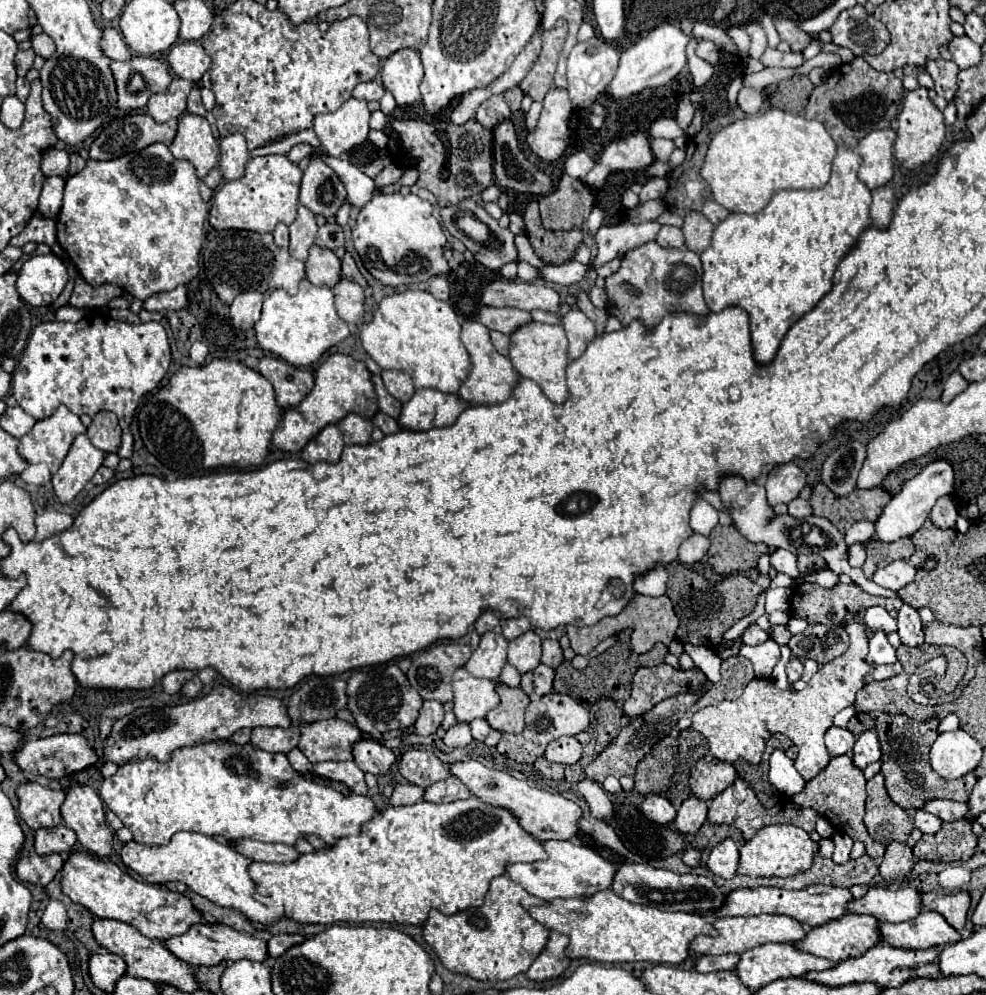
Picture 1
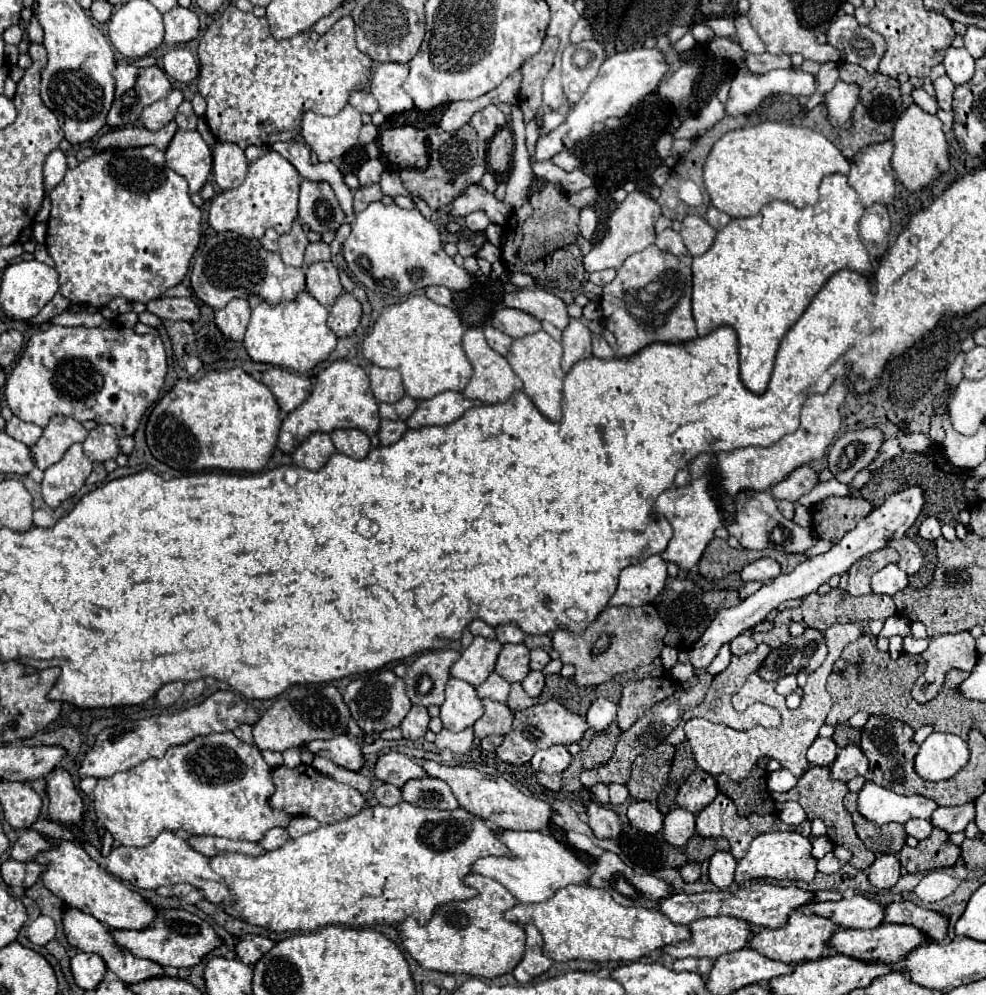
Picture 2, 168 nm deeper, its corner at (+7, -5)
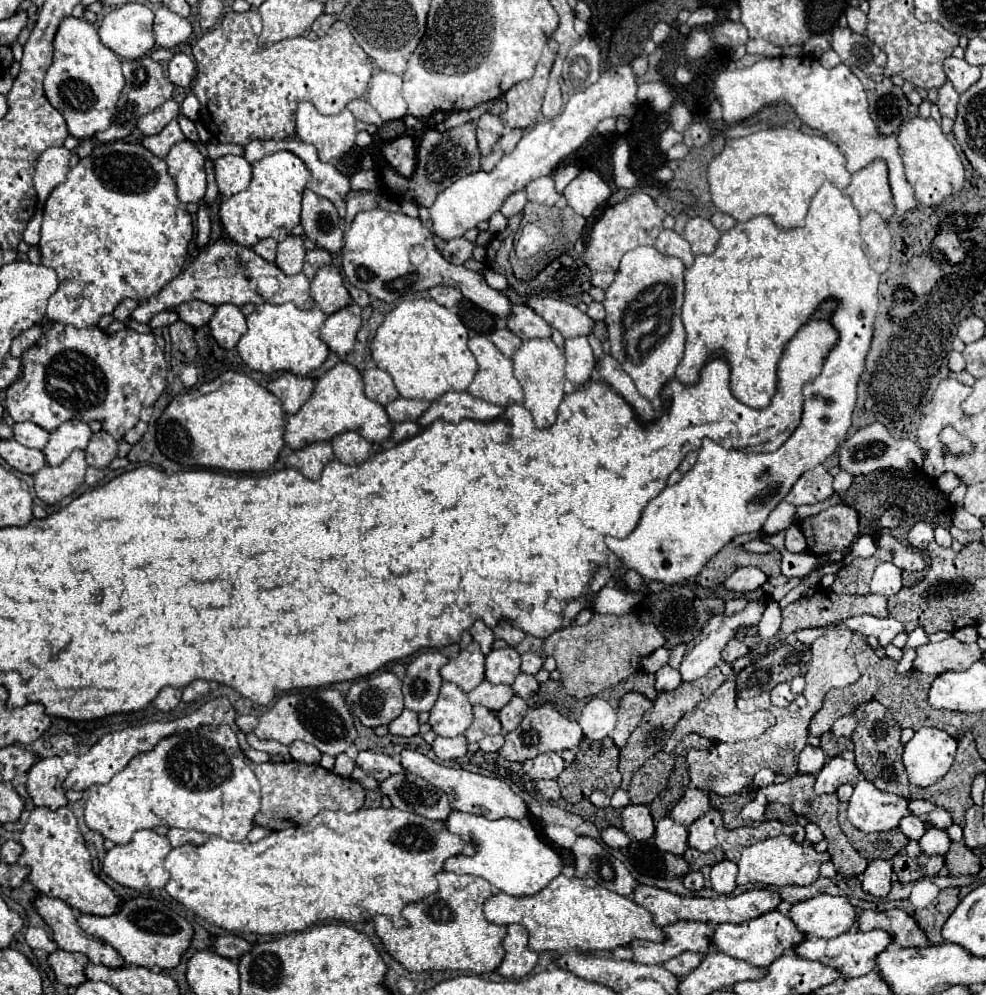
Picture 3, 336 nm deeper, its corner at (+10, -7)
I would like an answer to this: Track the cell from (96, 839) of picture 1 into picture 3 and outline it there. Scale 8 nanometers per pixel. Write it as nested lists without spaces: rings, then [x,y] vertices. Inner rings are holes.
[[[58,755],[38,759],[26,773],[26,789],[36,807],[58,809],[68,801],[64,797],[62,781],[68,775],[62,759]]]

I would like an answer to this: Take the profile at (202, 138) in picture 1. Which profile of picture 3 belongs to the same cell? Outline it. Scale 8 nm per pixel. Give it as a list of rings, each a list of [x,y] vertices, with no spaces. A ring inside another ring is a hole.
[[[192,141],[176,143],[164,159],[168,163],[168,173],[176,181],[178,199],[188,203],[200,203],[206,193],[206,157],[198,151]]]

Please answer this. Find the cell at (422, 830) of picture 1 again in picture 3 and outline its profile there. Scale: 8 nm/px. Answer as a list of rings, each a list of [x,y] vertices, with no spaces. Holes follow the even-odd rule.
[[[376,807],[376,809],[358,809],[354,813],[346,813],[346,811],[330,811],[324,809],[320,811],[310,823],[300,825],[300,827],[290,827],[290,829],[282,829],[282,831],[272,831],[268,837],[250,843],[250,841],[226,841],[222,837],[210,835],[206,843],[202,845],[192,845],[192,843],[184,843],[182,847],[174,847],[166,859],[164,859],[164,867],[170,871],[170,881],[166,883],[166,891],[172,899],[176,899],[178,903],[182,903],[186,909],[194,911],[198,917],[206,919],[208,923],[222,927],[226,931],[233,934],[256,934],[256,935],[284,935],[284,933],[296,933],[296,931],[304,931],[320,921],[348,921],[348,923],[360,923],[360,921],[368,921],[376,915],[386,915],[392,919],[392,923],[396,927],[404,927],[406,921],[402,919],[400,911],[404,905],[412,903],[412,901],[420,901],[424,897],[428,897],[430,893],[434,893],[438,889],[438,881],[436,881],[436,873],[442,871],[442,865],[448,857],[456,855],[456,853],[474,853],[472,845],[464,845],[464,841],[460,841],[460,837],[448,833],[448,829],[444,829],[442,821],[430,821],[426,817],[420,817],[416,813],[408,813],[408,811],[400,811],[396,807],[384,809],[384,807]]]

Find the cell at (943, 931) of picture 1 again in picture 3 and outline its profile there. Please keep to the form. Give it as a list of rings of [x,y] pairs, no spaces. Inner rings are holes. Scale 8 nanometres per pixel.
[[[874,929],[868,933],[862,931],[848,931],[842,933],[834,939],[818,939],[818,937],[808,937],[802,943],[798,943],[794,947],[794,953],[802,959],[810,959],[810,961],[820,961],[828,967],[834,967],[844,979],[848,977],[860,977],[864,973],[870,973],[876,969],[876,955],[880,951],[884,951],[888,945],[892,943],[892,937],[888,937],[888,933],[884,933],[882,929]]]

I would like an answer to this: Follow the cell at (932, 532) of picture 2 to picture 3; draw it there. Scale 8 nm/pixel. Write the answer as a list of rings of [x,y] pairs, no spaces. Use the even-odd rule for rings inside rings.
[[[916,523],[910,533],[908,533],[908,543],[920,551],[924,551],[928,547],[930,541],[934,541],[934,529],[928,523]]]

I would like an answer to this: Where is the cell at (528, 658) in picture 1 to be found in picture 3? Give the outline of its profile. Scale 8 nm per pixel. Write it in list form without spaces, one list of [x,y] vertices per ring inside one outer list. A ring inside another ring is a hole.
[[[492,649],[486,655],[486,681],[498,685],[506,683],[512,685],[512,681],[520,675],[520,655],[512,649]]]

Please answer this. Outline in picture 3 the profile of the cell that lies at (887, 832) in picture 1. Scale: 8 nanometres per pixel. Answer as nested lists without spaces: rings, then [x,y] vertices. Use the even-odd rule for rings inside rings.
[[[840,803],[838,823],[846,837],[850,839],[852,847],[866,859],[892,859],[896,853],[904,851],[908,837],[900,833],[900,829],[892,829],[888,833],[860,833],[848,819],[846,819],[846,803]]]

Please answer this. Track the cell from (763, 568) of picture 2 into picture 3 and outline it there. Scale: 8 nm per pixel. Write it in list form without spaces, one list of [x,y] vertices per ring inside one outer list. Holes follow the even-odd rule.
[[[740,567],[724,581],[724,587],[730,591],[736,591],[736,593],[746,593],[746,591],[756,591],[766,581],[768,581],[768,577],[760,569]]]

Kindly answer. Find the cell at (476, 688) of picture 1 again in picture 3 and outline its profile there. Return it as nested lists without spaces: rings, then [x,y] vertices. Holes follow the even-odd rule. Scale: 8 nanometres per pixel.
[[[442,683],[438,701],[430,709],[428,723],[440,737],[462,735],[472,723],[472,705],[468,695],[454,683]]]

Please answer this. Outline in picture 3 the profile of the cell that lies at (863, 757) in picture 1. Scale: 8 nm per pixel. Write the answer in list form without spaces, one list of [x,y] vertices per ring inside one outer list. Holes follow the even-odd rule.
[[[832,757],[826,761],[826,765],[818,771],[814,791],[818,795],[824,793],[836,793],[836,789],[844,783],[856,785],[860,781],[860,771],[854,761],[844,757]]]

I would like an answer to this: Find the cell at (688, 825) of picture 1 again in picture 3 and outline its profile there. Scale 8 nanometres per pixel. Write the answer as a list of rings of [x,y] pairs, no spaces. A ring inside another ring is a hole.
[[[664,817],[656,825],[656,847],[664,853],[682,855],[688,847],[688,831],[684,825],[674,823],[670,817]]]

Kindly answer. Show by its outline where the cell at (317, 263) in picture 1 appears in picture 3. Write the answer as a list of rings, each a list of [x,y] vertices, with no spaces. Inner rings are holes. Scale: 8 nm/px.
[[[326,265],[316,273],[312,279],[310,295],[326,315],[332,315],[352,303],[344,279],[334,265]]]

